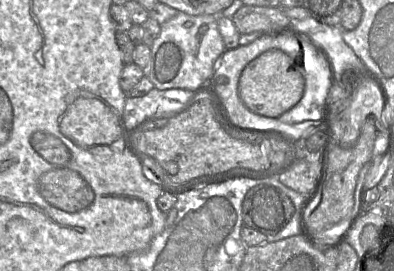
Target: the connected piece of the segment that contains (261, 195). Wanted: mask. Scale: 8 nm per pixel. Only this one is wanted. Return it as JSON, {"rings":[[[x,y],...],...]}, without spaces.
{"rings":[[[271,184],[252,187],[245,195],[242,204],[244,225],[266,236],[280,232],[294,213],[295,206],[291,199]]]}

